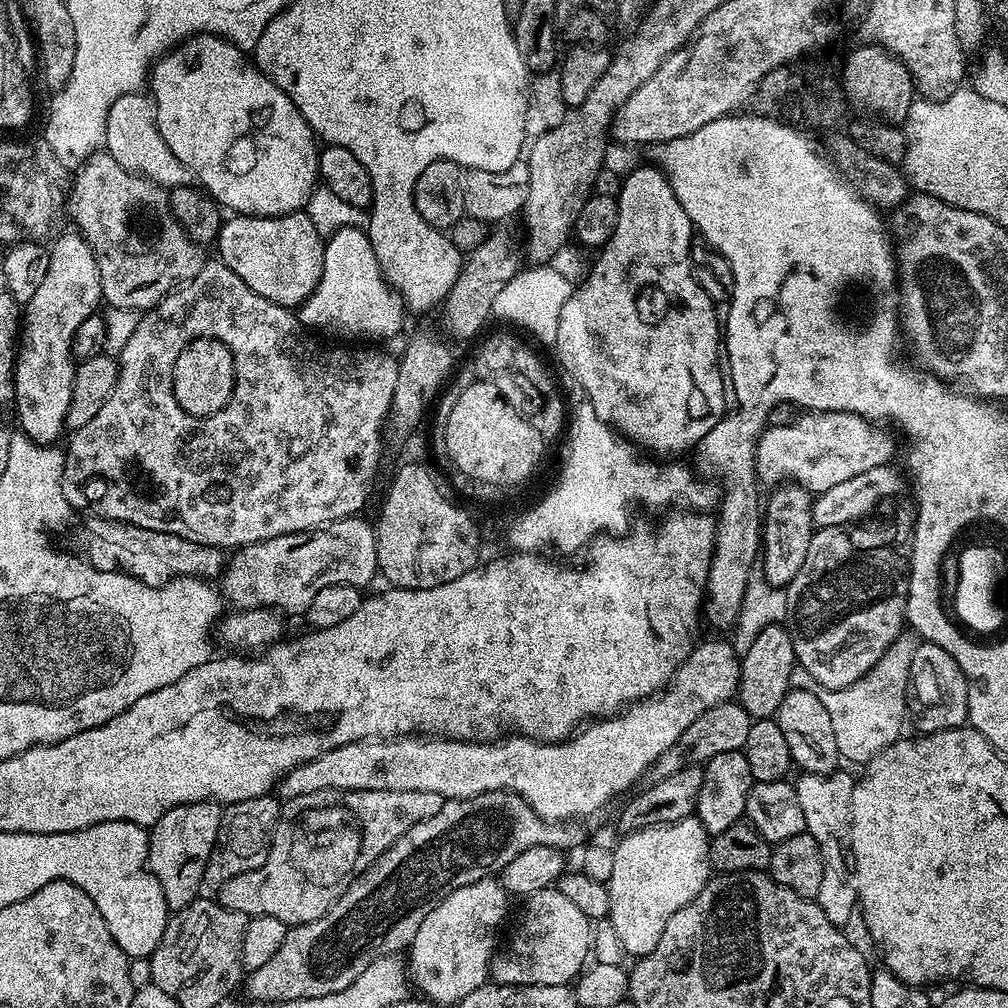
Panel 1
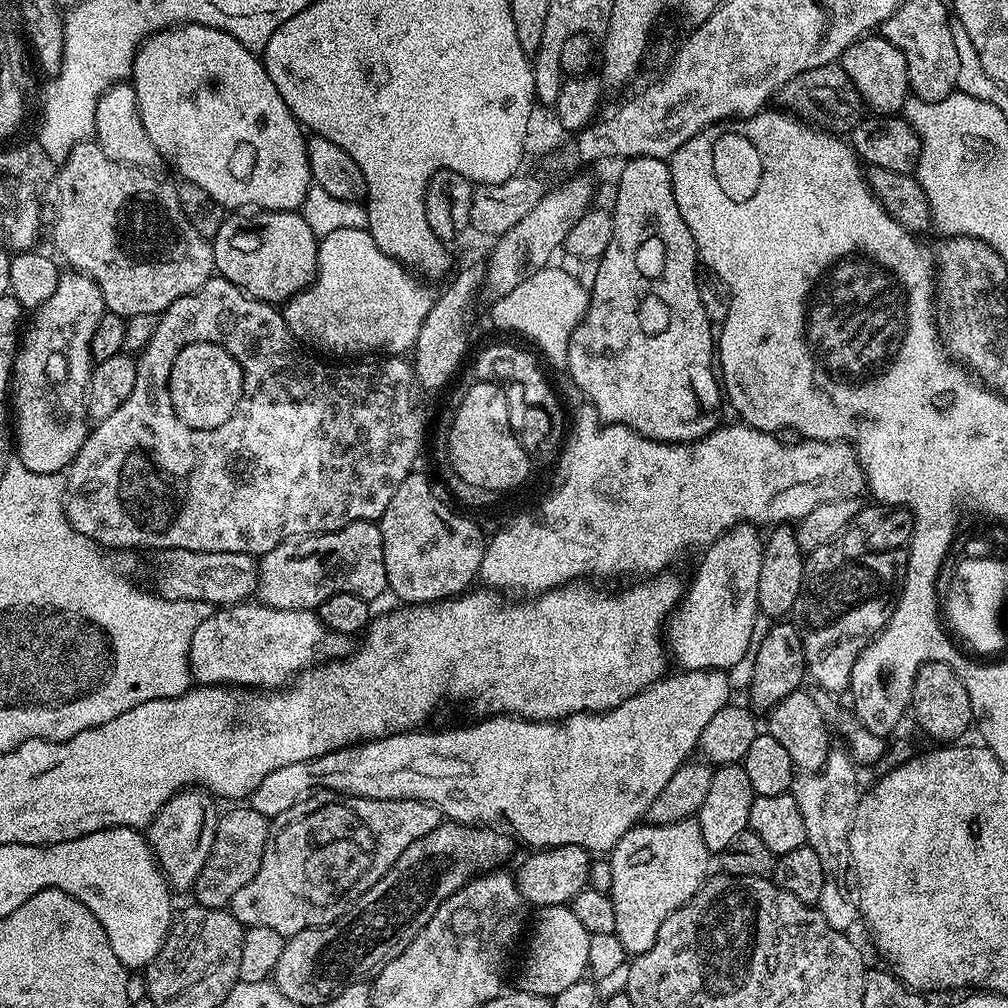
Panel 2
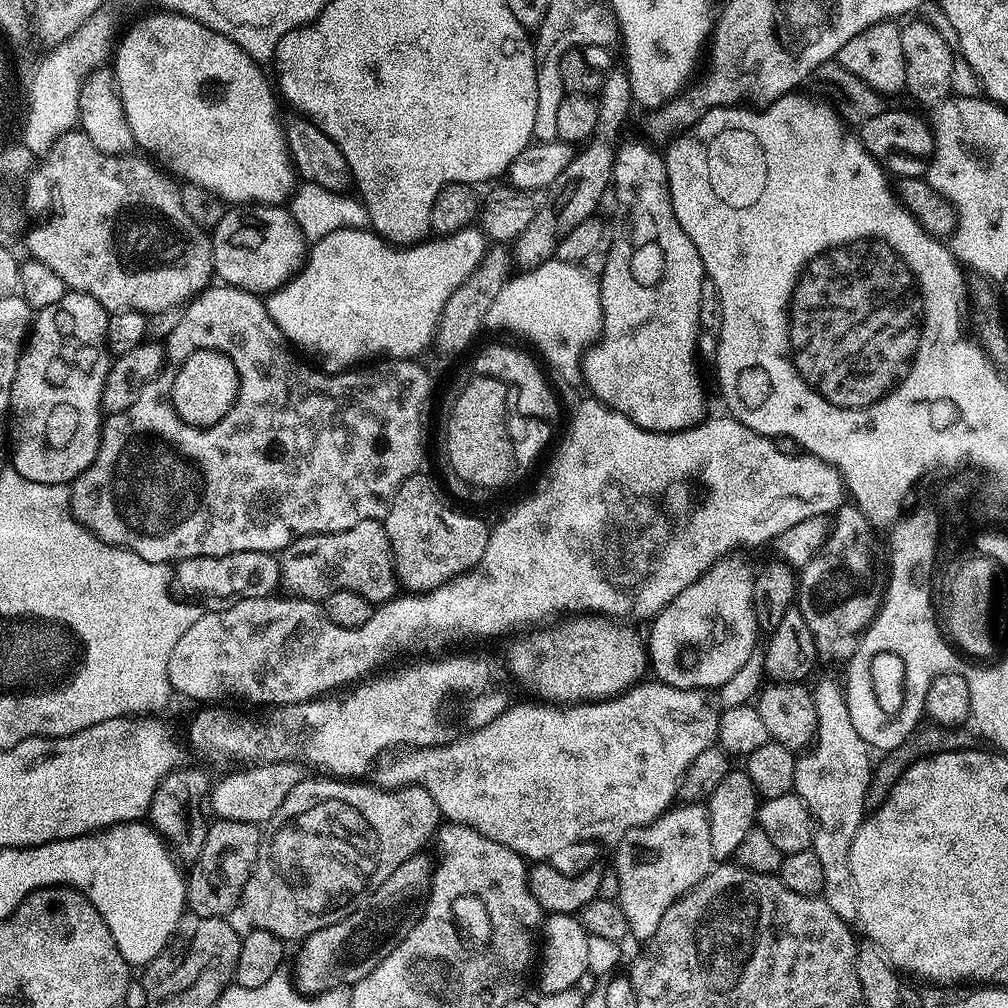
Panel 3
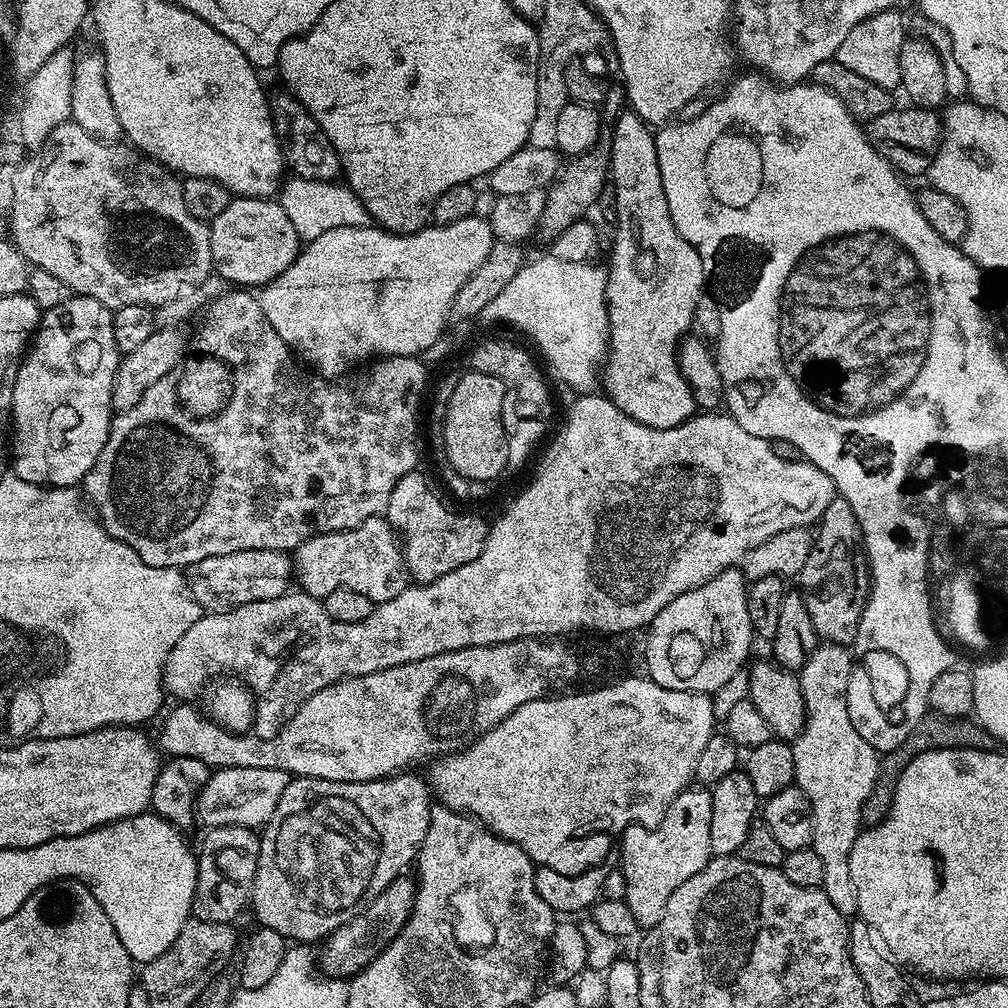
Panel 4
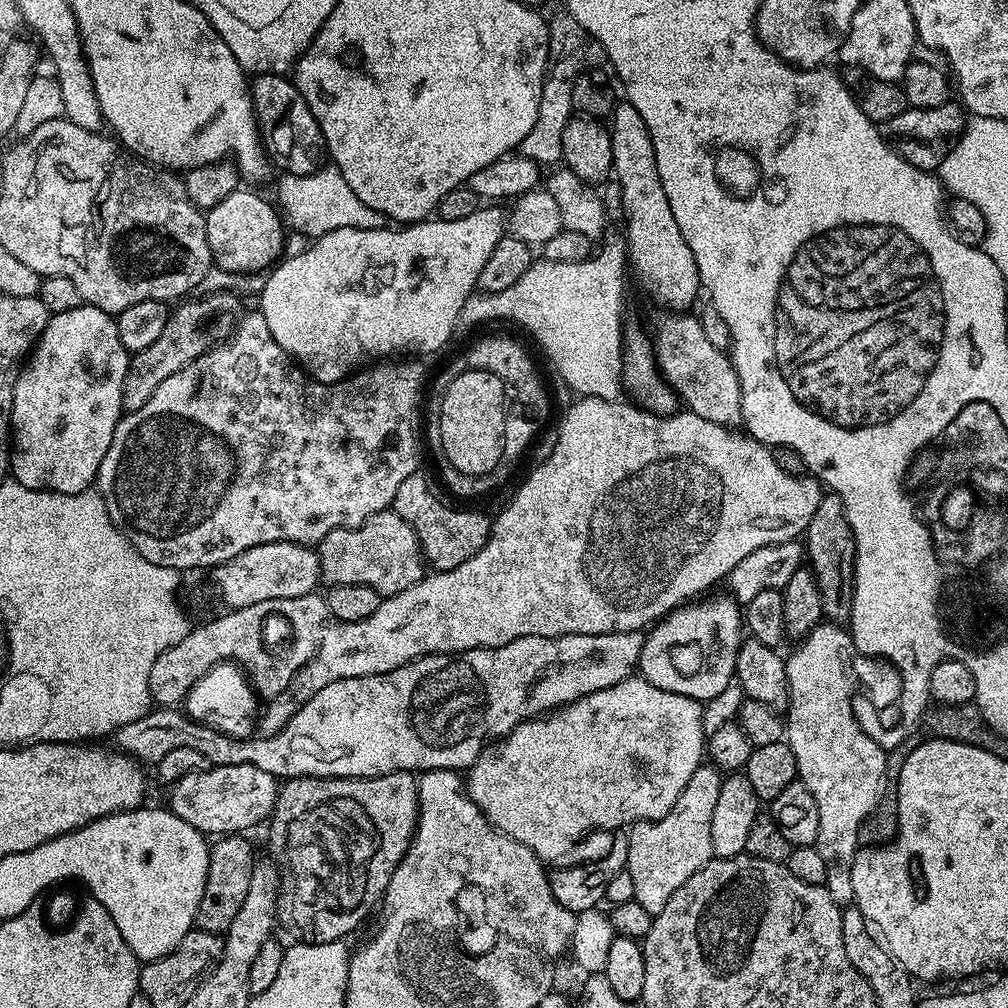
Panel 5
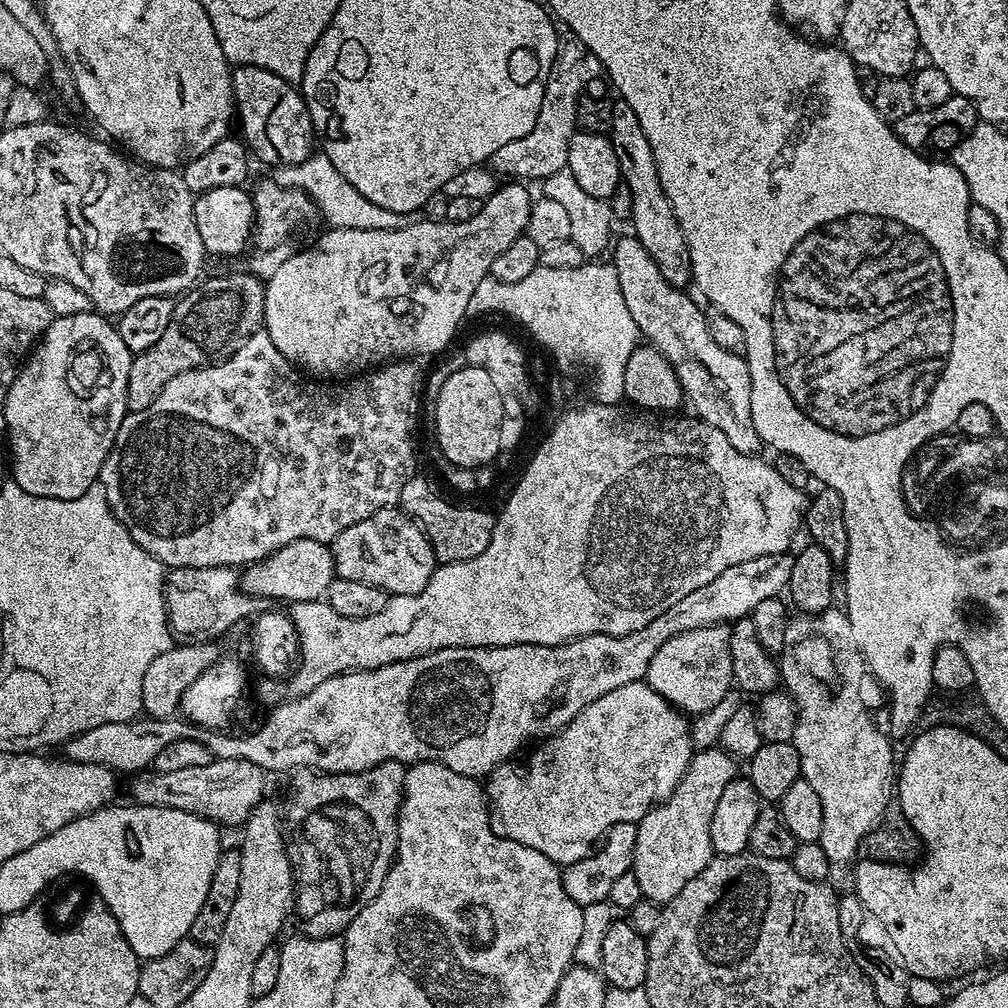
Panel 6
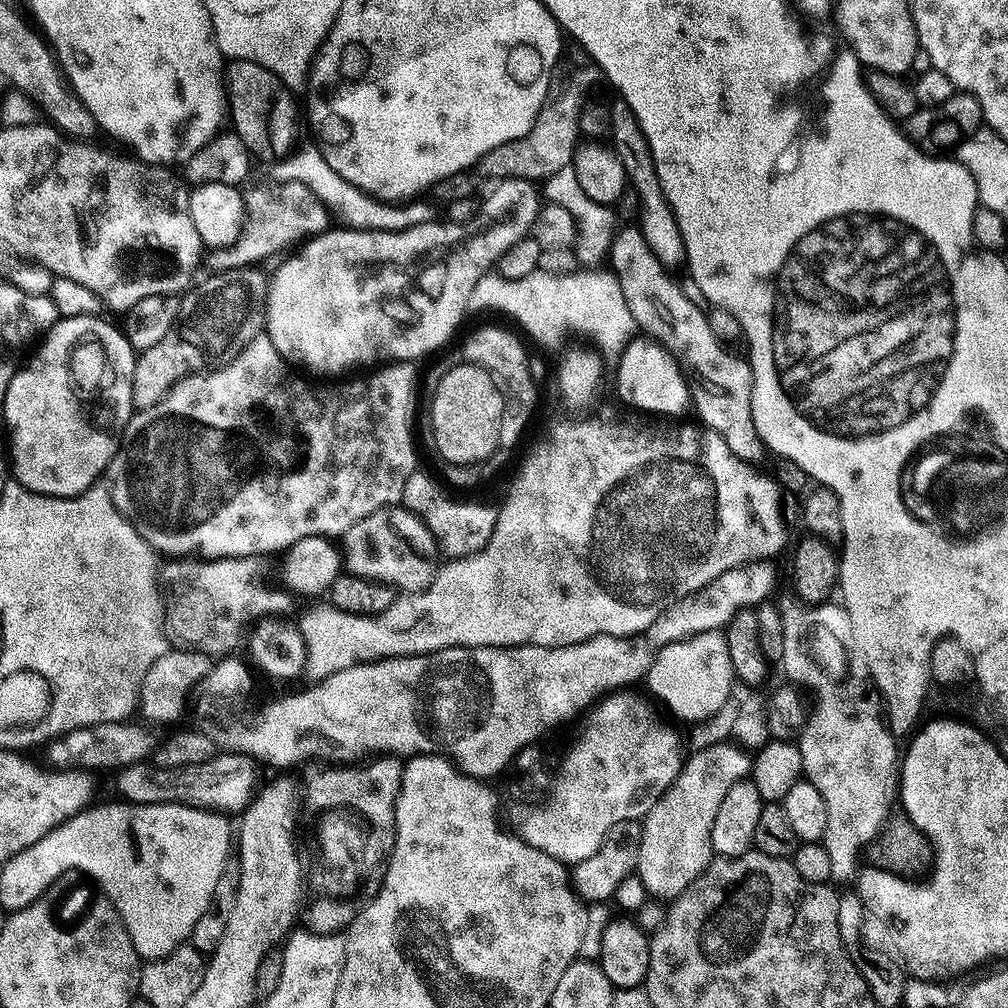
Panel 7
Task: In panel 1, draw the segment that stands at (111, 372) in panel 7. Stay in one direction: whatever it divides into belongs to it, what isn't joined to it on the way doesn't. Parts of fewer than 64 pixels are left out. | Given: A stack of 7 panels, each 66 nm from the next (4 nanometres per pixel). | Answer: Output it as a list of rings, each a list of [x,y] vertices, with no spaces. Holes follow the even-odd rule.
[[[72,232],[66,236],[58,236],[50,244],[50,270],[46,270],[46,279],[39,287],[38,294],[22,312],[22,347],[17,351],[14,369],[14,416],[18,421],[19,431],[36,446],[55,445],[52,443],[59,438],[60,431],[65,431],[72,383],[76,381],[77,370],[72,354],[72,341],[76,338],[78,326],[85,324],[99,309],[96,307],[102,304],[100,271],[88,244],[83,237]]]

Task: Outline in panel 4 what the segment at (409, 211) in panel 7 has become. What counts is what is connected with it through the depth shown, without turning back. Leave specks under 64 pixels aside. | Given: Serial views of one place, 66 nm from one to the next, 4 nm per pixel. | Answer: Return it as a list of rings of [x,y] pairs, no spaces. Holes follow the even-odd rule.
[[[288,178],[283,181],[278,193],[278,203],[282,206],[282,210],[286,210],[286,218],[290,218],[294,230],[304,242],[322,238],[322,234],[338,230],[342,226],[366,228],[370,224],[370,217],[363,201],[359,200],[355,191],[344,182]]]

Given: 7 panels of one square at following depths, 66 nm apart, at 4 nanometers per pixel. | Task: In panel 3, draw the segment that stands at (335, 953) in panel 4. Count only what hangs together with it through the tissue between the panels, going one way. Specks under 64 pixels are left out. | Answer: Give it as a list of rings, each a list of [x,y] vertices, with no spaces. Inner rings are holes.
[[[417,854],[412,856],[382,886],[378,886],[371,896],[367,897],[359,906],[353,908],[352,912],[346,918],[326,926],[322,930],[314,930],[314,934],[305,936],[299,941],[296,952],[296,976],[294,975],[294,987],[296,991],[303,992],[305,996],[319,996],[322,992],[328,992],[332,988],[343,988],[357,984],[362,978],[366,978],[386,958],[391,952],[404,941],[406,934],[414,930],[416,923],[424,917],[424,908],[428,904],[428,897],[432,894],[434,881],[432,881],[432,872],[434,876],[434,860],[428,854]]]

